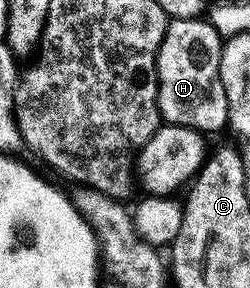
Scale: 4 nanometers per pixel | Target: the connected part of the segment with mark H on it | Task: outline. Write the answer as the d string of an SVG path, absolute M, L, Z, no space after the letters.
M180 17L167 24L166 34L158 48L158 111L165 124L197 129L203 135L214 133L217 129L227 128L230 112L226 102L224 83L220 79L223 44L222 34L215 31L209 20Z

